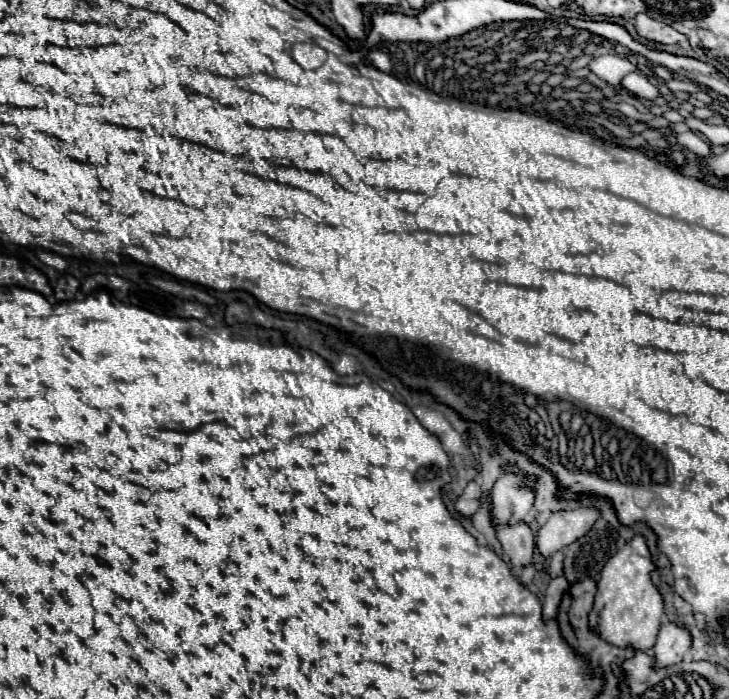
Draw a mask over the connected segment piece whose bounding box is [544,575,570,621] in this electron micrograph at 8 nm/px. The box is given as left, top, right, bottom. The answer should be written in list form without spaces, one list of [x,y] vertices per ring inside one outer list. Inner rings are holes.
[[[558,575],[558,577],[552,577],[548,587],[546,587],[546,593],[544,593],[544,619],[552,619],[556,617],[556,611],[558,611],[558,605],[560,605],[560,599],[564,595],[564,591],[568,589],[568,581],[564,575]]]

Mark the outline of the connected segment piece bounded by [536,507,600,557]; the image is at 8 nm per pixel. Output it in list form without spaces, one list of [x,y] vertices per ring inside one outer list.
[[[592,507],[564,509],[558,513],[552,513],[536,535],[536,545],[540,553],[544,557],[550,557],[558,549],[568,547],[578,537],[586,535],[590,527],[598,521],[598,517],[600,517],[600,511]]]

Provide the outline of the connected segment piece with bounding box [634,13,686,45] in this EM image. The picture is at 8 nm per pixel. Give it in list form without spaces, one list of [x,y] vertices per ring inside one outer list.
[[[638,13],[634,21],[636,21],[638,35],[644,37],[644,39],[648,39],[648,41],[662,43],[662,45],[676,45],[676,43],[686,41],[686,37],[682,33],[678,33],[676,29],[672,29],[666,23],[650,19],[646,13]]]

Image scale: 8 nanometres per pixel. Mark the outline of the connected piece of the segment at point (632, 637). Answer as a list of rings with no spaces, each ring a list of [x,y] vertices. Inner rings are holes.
[[[636,535],[630,539],[616,555],[608,559],[600,573],[598,593],[594,599],[594,609],[590,613],[590,625],[600,631],[600,635],[616,647],[634,647],[638,651],[648,651],[656,643],[658,629],[664,615],[662,593],[650,579],[650,573],[656,571],[652,555],[648,551],[646,539]]]

